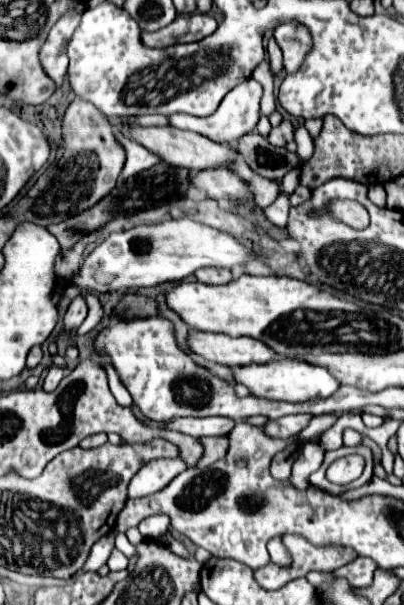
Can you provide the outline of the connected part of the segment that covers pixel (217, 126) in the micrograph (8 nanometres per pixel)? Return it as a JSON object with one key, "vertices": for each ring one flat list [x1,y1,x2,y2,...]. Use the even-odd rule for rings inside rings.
{"vertices":[[247,79,245,83,237,85,235,89,231,89,225,99,221,101,219,109,209,115,209,117,193,117,193,115,185,115,185,113,175,113,169,117,169,123,177,129,187,129,187,131,195,131,199,135,205,135,207,139,213,139,217,143,229,143,233,146,237,145,239,137,243,137,245,133,253,131,261,113,259,113,259,99,261,99,261,85,255,79]]}

